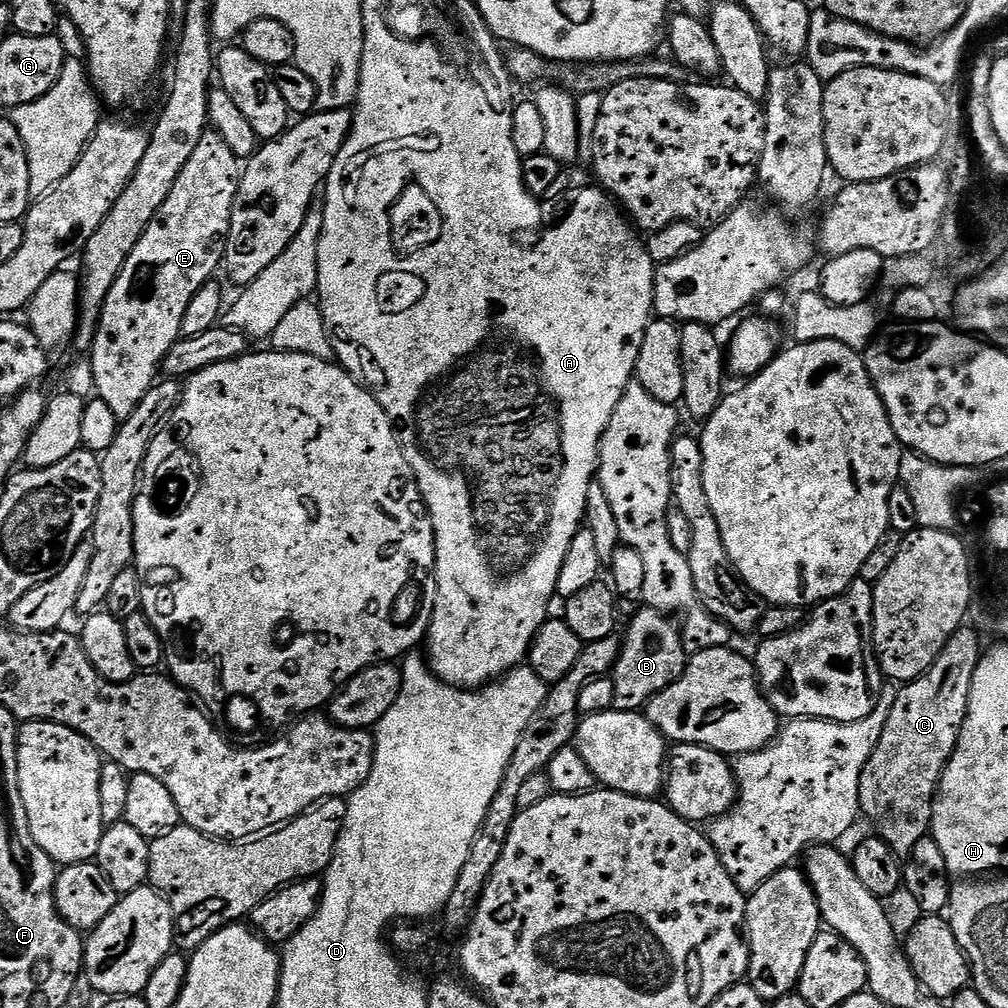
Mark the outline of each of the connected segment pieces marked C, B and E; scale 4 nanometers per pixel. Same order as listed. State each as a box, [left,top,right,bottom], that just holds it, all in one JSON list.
[[860,626,982,858],[610,606,689,712],[90,130,241,421]]

